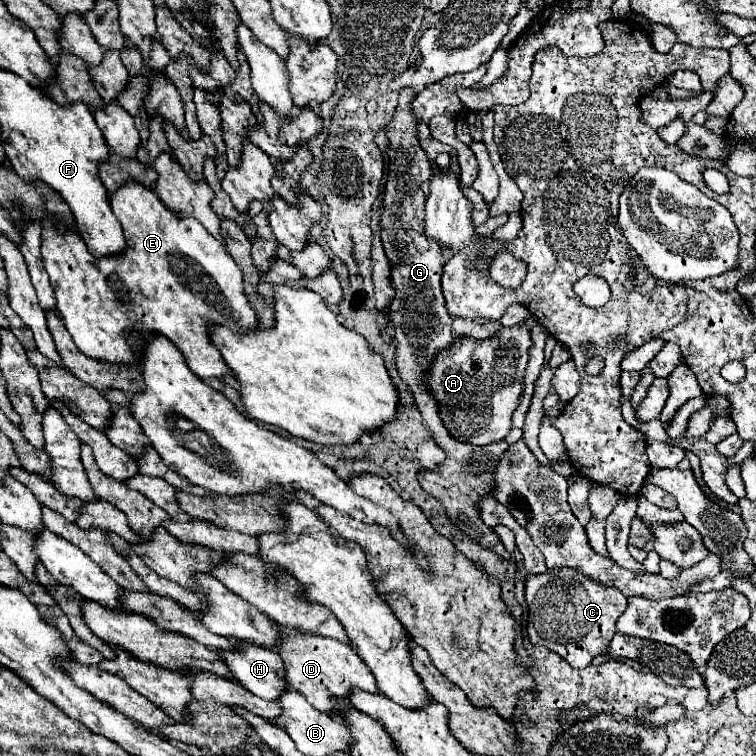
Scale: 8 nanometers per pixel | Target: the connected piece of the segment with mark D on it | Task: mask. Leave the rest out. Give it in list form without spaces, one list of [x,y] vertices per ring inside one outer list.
[[[281,627],[281,633],[285,633],[285,645],[275,651],[283,659],[289,689],[299,691],[311,705],[315,705],[315,709],[321,709],[323,713],[329,713],[333,717],[339,713],[339,705],[331,701],[331,697],[347,697],[351,687],[359,687],[371,693],[377,691],[371,671],[349,645],[303,629]]]

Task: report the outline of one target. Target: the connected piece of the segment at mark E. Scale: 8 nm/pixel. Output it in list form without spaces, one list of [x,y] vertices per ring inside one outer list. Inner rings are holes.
[[[127,179],[109,195],[111,209],[123,227],[127,247],[117,255],[97,259],[89,253],[81,235],[75,229],[57,229],[53,221],[41,221],[41,255],[43,265],[49,273],[55,289],[57,311],[63,317],[67,331],[81,353],[109,361],[109,363],[137,363],[137,333],[157,331],[165,335],[187,359],[189,369],[205,377],[225,377],[229,369],[221,353],[209,341],[211,325],[227,325],[233,331],[255,329],[259,325],[253,309],[243,293],[243,273],[225,251],[223,243],[217,241],[195,217],[177,217],[165,203],[137,179]]]

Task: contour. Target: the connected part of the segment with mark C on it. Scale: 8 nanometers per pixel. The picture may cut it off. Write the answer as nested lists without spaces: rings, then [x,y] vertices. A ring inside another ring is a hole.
[[[561,569],[561,571],[545,571],[541,575],[529,575],[525,583],[525,599],[529,605],[527,615],[527,633],[531,643],[539,643],[555,653],[559,653],[571,667],[587,667],[593,657],[607,653],[609,641],[615,635],[615,621],[627,609],[627,599],[615,587],[607,587],[601,583],[591,581],[589,577],[577,573],[575,569]]]

